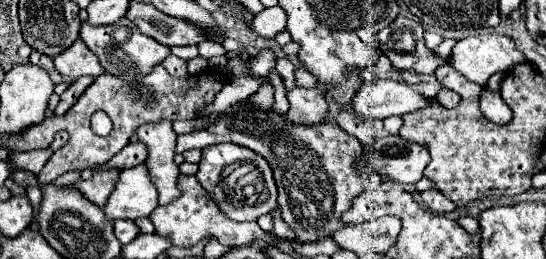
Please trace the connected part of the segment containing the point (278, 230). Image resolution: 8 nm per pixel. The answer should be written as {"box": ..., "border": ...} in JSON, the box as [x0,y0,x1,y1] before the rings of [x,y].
{"box":[271,210,293,238],"border":[[[275,210],[275,212],[271,212],[271,216],[273,216],[273,224],[275,224],[273,232],[281,238],[293,238],[293,228],[289,224],[285,224],[285,220],[281,218],[281,212]]]}

